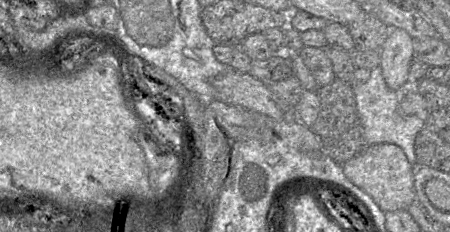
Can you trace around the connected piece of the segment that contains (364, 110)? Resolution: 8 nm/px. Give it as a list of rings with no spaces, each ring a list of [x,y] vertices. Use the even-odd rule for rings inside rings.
[[[380,66],[371,70],[371,76],[366,83],[352,87],[365,137],[365,146],[395,144],[404,151],[409,163],[415,166],[417,163],[415,139],[426,123],[420,117],[399,114],[399,103],[403,99],[404,92],[394,91],[387,86]]]

